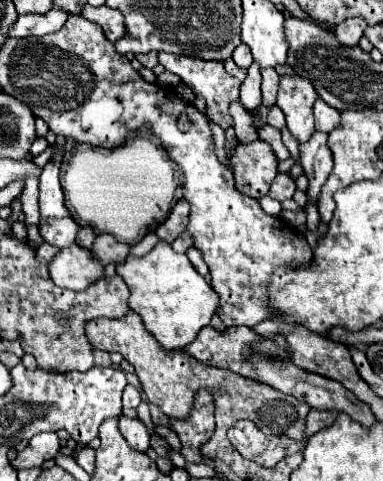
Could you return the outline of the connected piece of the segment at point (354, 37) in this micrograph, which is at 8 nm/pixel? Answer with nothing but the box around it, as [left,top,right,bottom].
[334,19,366,47]

